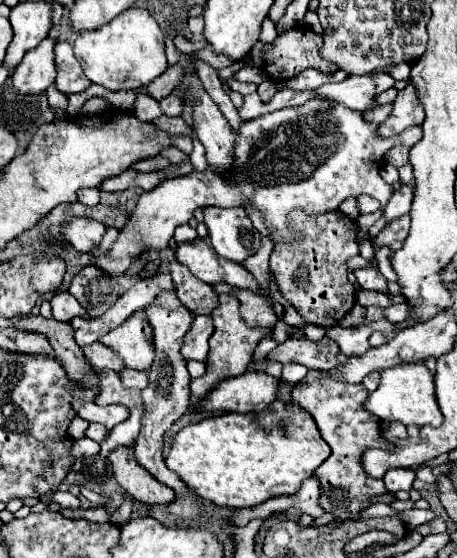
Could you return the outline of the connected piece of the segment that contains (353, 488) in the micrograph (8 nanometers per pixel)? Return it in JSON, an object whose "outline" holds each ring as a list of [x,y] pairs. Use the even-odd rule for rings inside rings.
{"outline":[[[321,379],[309,385],[295,387],[291,395],[293,403],[301,405],[313,415],[323,439],[331,447],[331,455],[327,457],[327,461],[323,461],[323,465],[315,469],[315,477],[321,483],[319,505],[325,513],[333,513],[331,523],[335,525],[359,519],[359,513],[371,505],[373,497],[389,493],[381,479],[367,477],[361,457],[365,449],[393,451],[393,443],[381,435],[381,421],[373,413],[367,413],[367,409],[363,409],[369,391],[363,385],[345,385],[335,379]]]}

